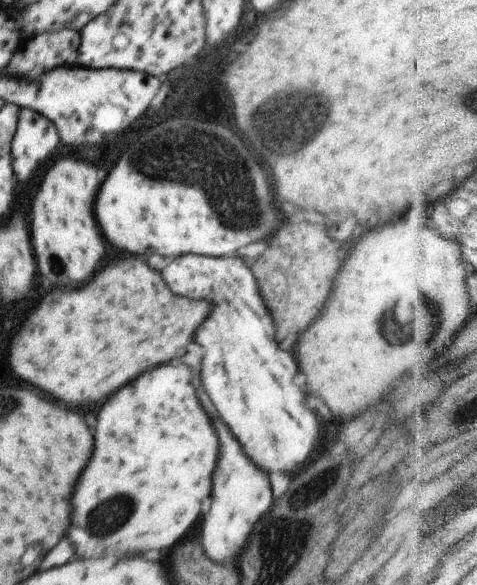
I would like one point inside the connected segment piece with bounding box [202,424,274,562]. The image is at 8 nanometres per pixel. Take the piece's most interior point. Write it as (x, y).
(241, 495)

